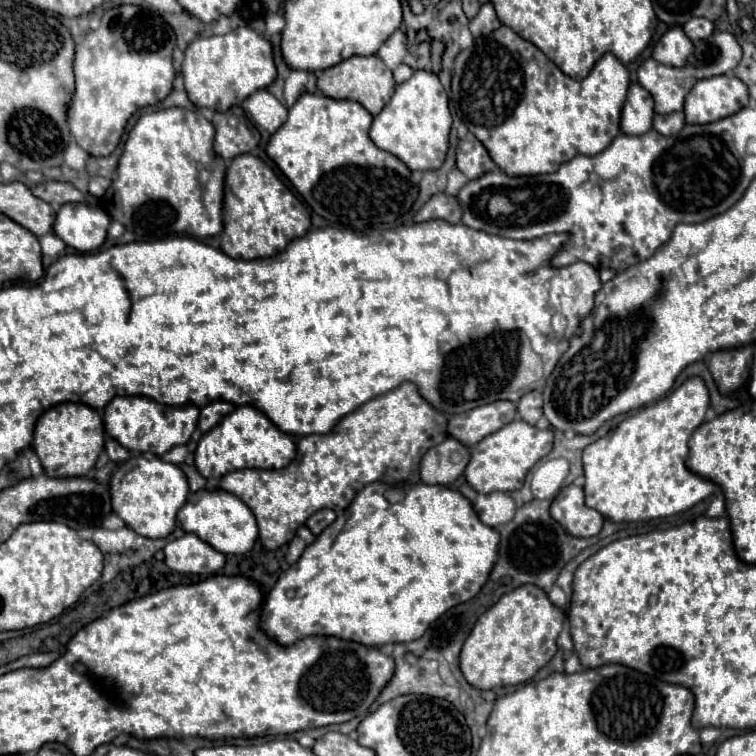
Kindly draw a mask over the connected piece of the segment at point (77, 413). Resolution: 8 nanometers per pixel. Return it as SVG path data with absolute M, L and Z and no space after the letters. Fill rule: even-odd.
M64 402L52 406L36 422L32 448L38 454L46 476L50 478L86 476L88 472L94 470L98 456L104 450L104 422L100 414L86 404Z

